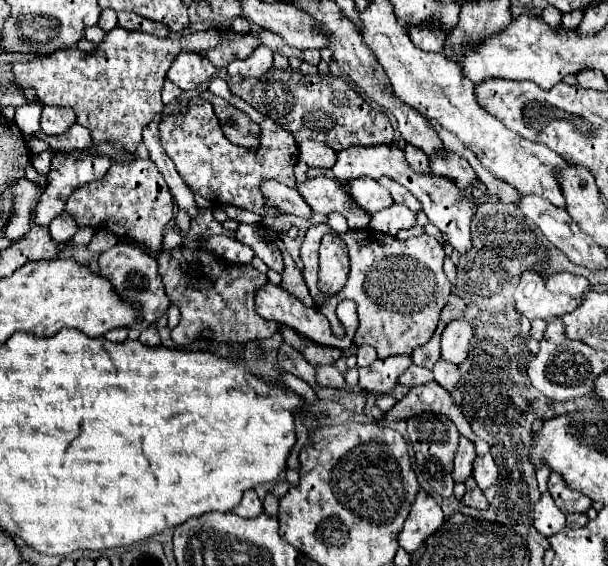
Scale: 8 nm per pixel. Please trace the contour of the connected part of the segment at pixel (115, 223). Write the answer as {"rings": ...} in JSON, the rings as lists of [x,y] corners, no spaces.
{"rings":[[[134,159],[134,163],[112,165],[102,179],[80,187],[66,203],[66,211],[74,215],[78,227],[90,225],[94,229],[110,229],[114,235],[130,237],[150,251],[156,251],[162,245],[164,227],[172,217],[172,207],[174,201],[170,189],[152,159]]]}

